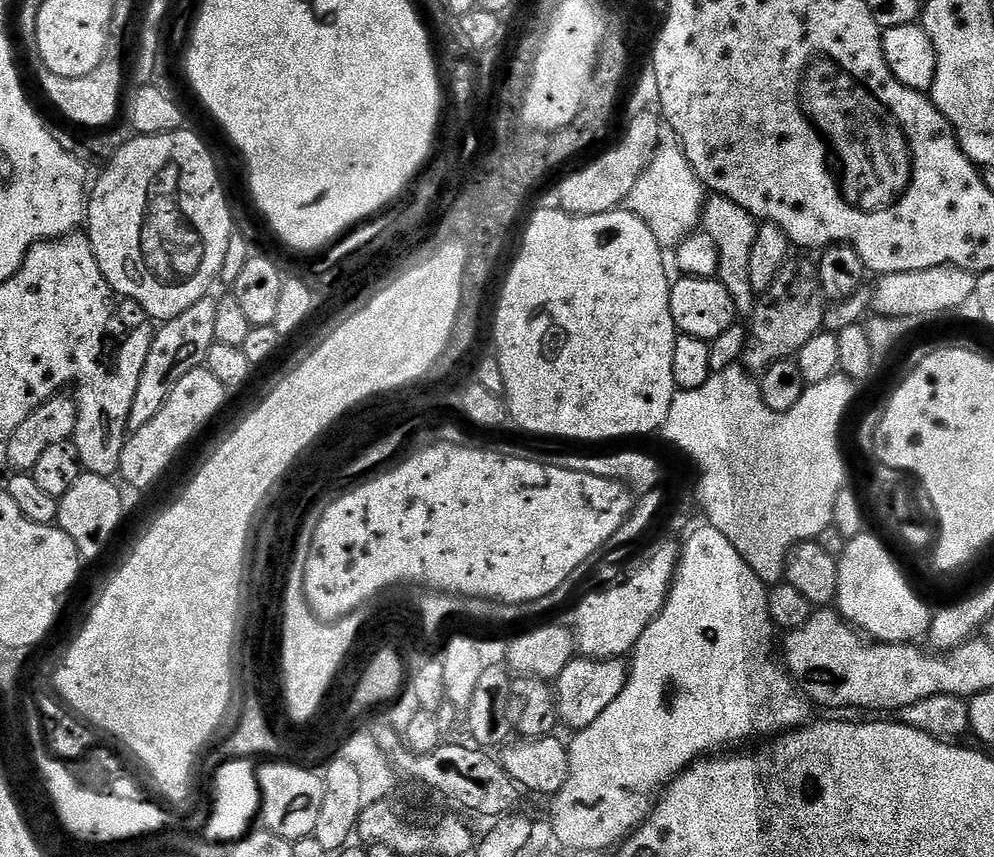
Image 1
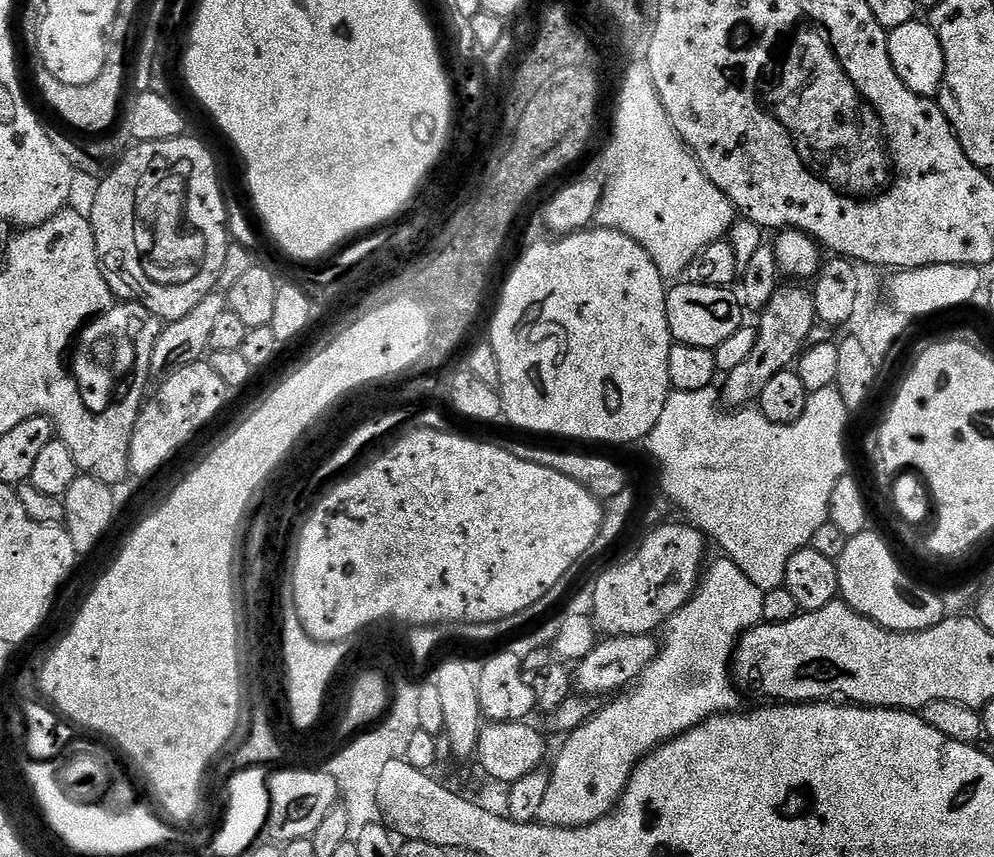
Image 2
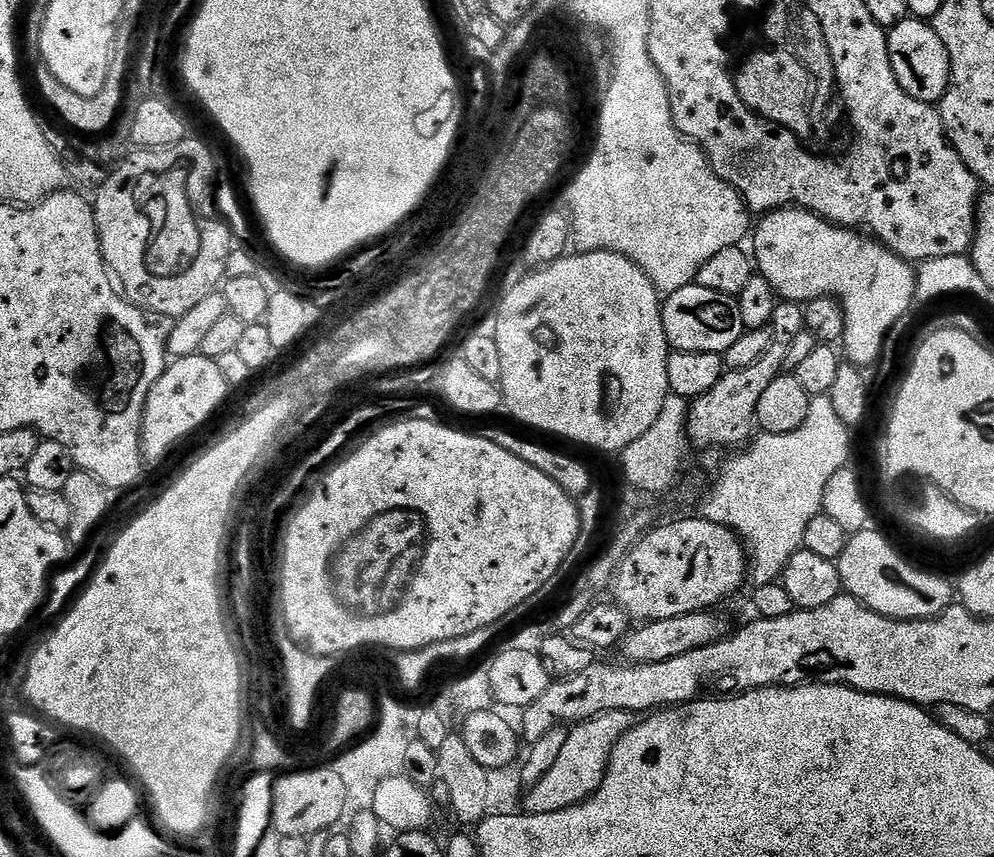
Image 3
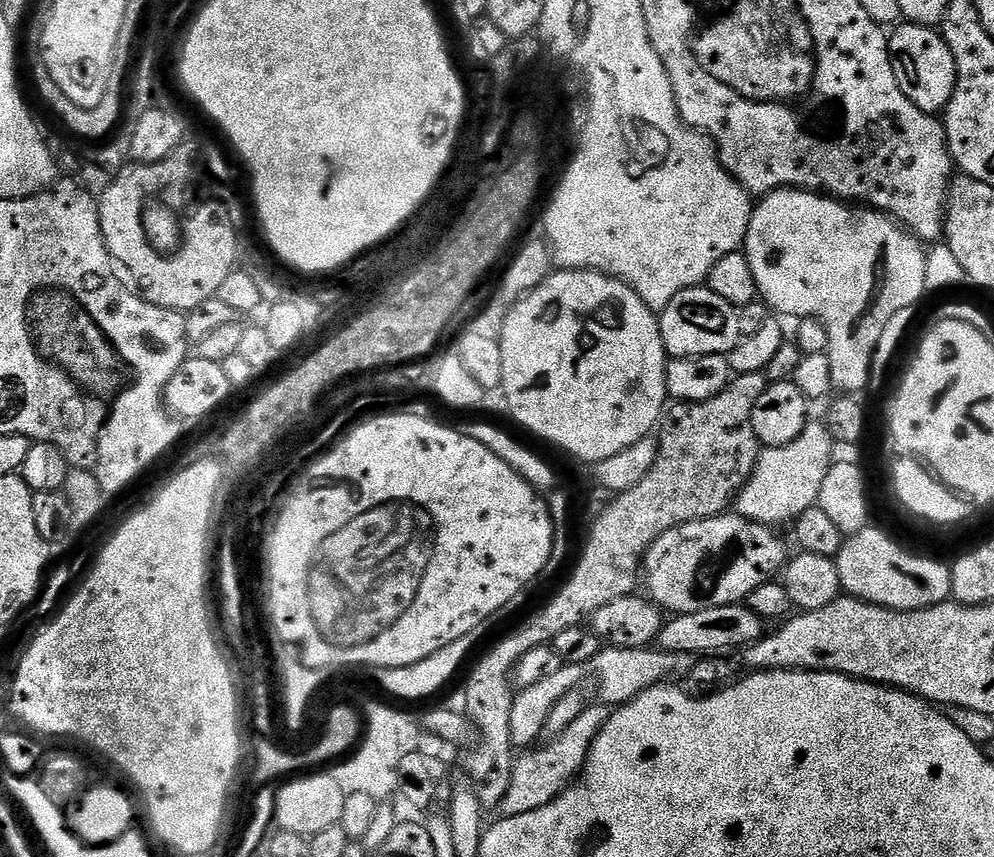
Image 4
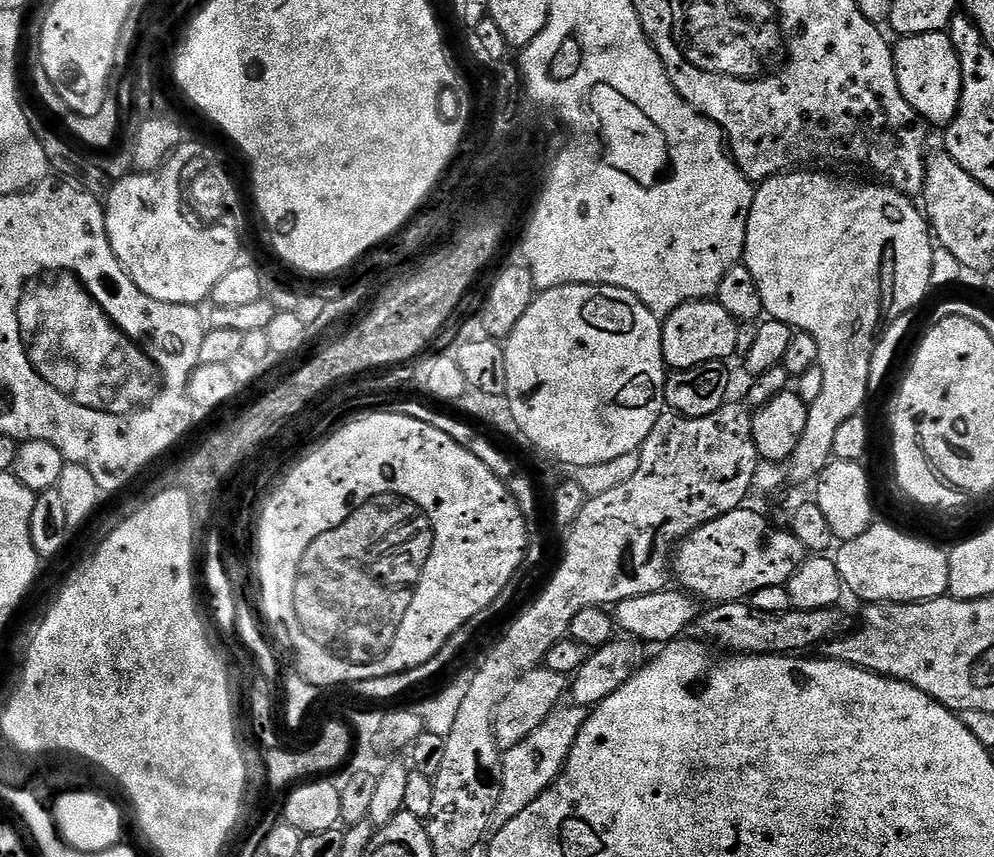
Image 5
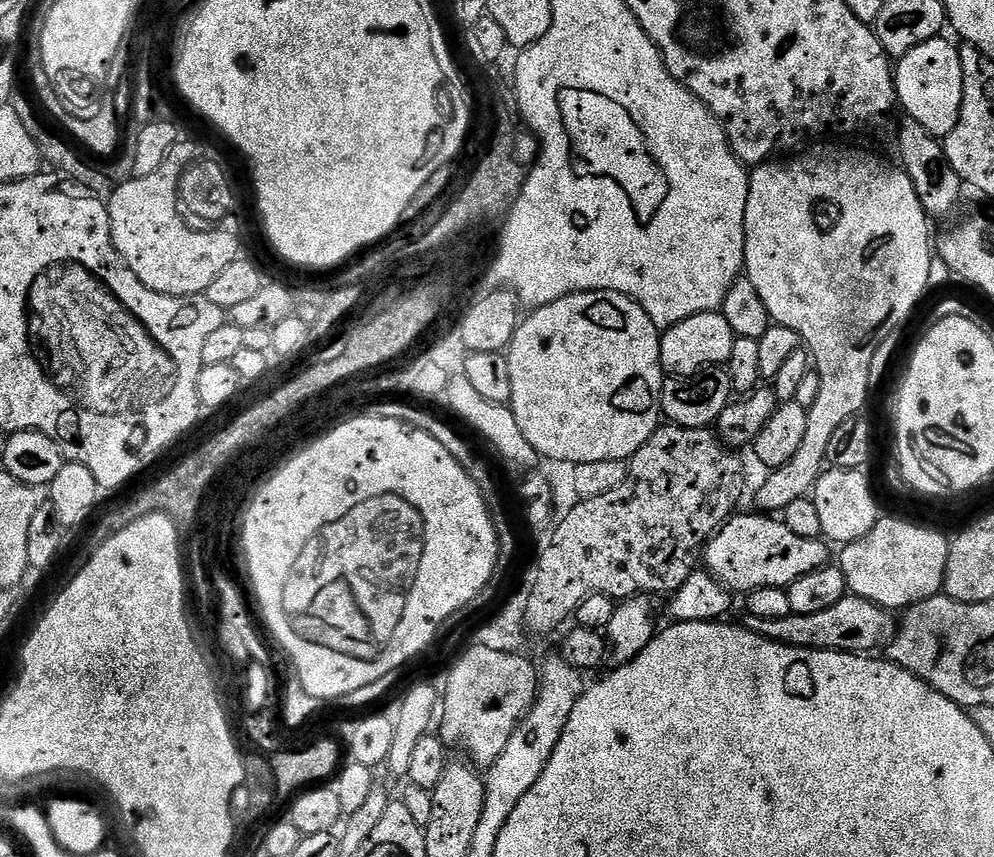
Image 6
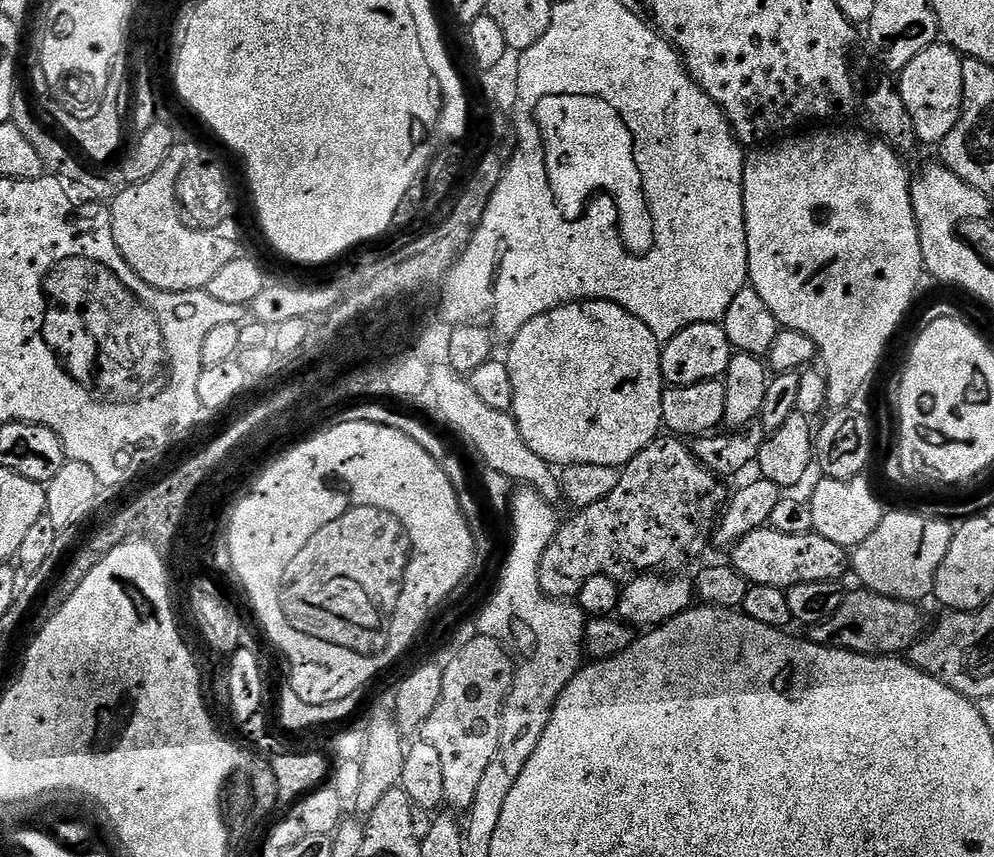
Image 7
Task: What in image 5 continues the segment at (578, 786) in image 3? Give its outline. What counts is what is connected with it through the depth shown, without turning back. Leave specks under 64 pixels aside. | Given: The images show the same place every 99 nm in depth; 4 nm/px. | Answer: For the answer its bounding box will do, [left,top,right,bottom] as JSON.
[492,706,586,825]

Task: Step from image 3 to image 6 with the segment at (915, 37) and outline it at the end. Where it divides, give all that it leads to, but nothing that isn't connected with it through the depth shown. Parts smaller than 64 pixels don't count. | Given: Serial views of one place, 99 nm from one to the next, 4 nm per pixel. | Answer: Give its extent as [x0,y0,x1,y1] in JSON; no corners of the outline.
[894,38,962,138]

